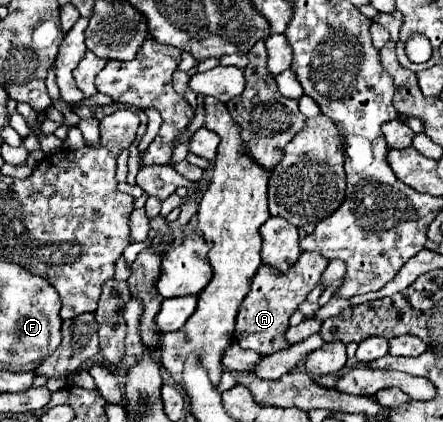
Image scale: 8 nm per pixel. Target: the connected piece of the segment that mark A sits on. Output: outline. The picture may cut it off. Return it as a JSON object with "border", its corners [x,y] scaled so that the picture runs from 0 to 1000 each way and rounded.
{"border":[[[679,600],[670,623],[643,647],[594,623],[580,637],[576,656],[567,661],[567,685],[540,727],[530,789],[526,789],[530,808],[549,827],[571,827],[585,841],[612,841],[621,832],[648,827],[652,808],[643,803],[643,784],[652,780],[652,751],[688,713],[698,690],[720,671],[738,628],[743,628],[743,614],[734,614],[720,600]]]}

